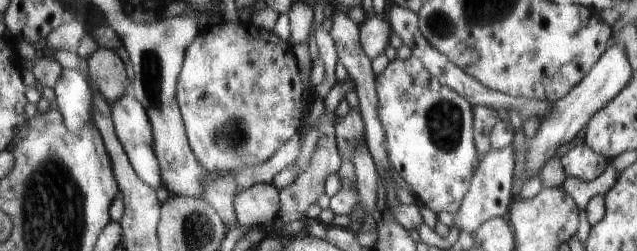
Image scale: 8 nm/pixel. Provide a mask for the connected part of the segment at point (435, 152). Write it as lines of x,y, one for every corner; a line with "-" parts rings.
413,56
405,60
391,61
385,71
376,76
375,86
378,113
386,132
386,147
392,169
415,189
416,202
421,207
425,206
435,214
445,211
454,215
461,208
465,192
469,192
474,174
480,165
475,150
471,102
458,91
443,86
426,66
423,66
421,59

